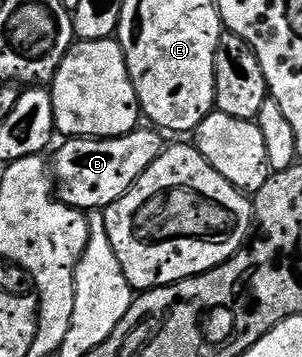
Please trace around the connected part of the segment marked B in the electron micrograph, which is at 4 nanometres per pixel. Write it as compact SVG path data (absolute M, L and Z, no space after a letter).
M137 127L136 131L125 136L65 139L56 157L50 160L54 192L60 203L79 208L87 214L118 202L118 198L122 198L122 194L126 194L126 190L130 190L130 186L134 186L142 174L146 174L148 167L165 150L165 137L151 127L144 127Z

